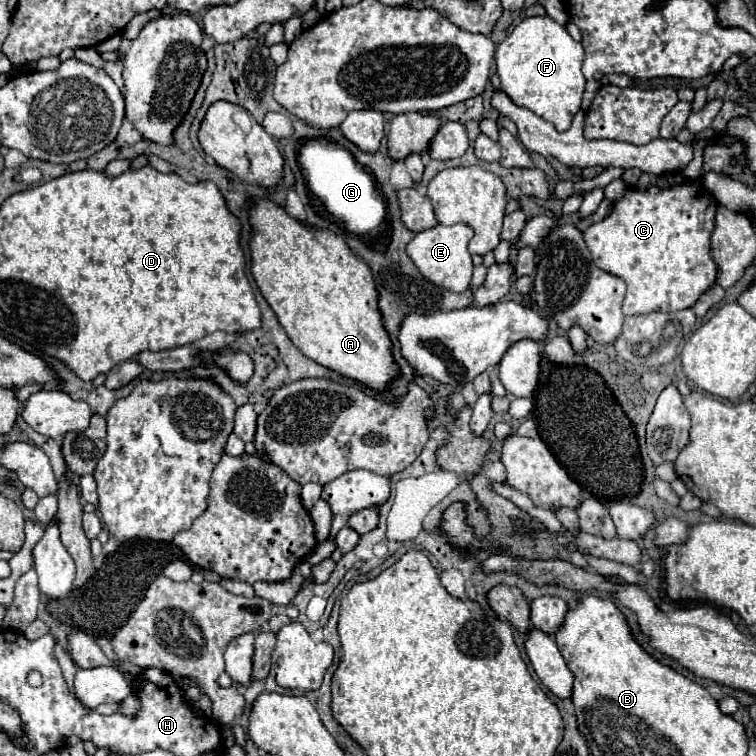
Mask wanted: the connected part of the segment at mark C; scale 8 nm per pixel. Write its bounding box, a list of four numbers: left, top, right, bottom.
[584,181,716,315]

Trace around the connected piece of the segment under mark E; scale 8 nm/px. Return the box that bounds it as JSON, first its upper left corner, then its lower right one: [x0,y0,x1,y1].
[406,223,474,293]

